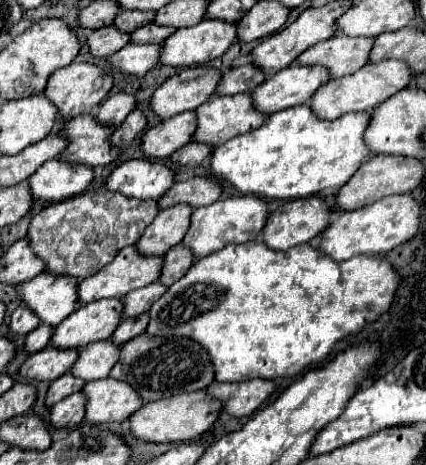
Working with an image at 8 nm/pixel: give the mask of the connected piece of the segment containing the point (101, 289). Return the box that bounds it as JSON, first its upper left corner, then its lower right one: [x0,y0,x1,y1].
[79,246,163,306]

